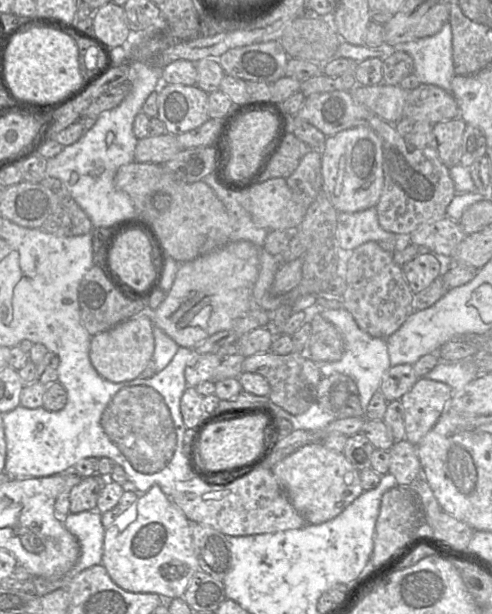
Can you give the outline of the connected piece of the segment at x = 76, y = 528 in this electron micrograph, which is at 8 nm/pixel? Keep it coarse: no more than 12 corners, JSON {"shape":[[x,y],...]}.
{"shape":[[99,511],[69,513],[78,561],[57,580],[32,577],[34,594],[66,588],[80,572],[102,565],[105,528]]}

